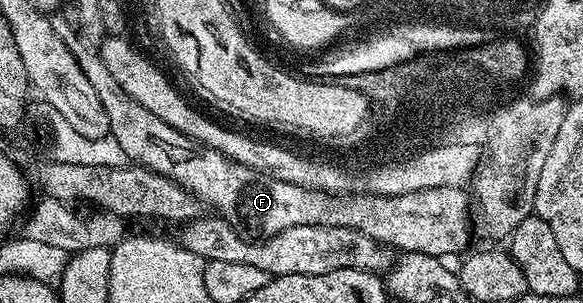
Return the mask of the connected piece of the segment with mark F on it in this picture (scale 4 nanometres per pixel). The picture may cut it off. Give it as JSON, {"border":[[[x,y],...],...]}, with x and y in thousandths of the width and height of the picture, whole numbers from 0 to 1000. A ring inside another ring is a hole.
{"border":[[[91,53],[87,76],[99,129],[120,155],[120,182],[134,195],[134,221],[141,221],[141,248],[154,261],[168,327],[175,327],[175,353],[182,353],[182,383],[189,389],[189,449],[216,498],[221,535],[262,558],[271,578],[285,578],[285,591],[304,597],[355,686],[358,677],[364,686],[358,693],[369,696],[389,739],[424,779],[444,789],[477,776],[477,762],[491,762],[491,749],[564,743],[612,756],[643,795],[693,835],[729,835],[739,848],[768,855],[774,835],[794,838],[804,818],[803,752],[813,743],[813,729],[803,719],[806,650],[794,620],[744,617],[674,650],[635,637],[605,647],[528,627],[504,604],[485,601],[484,591],[460,584],[389,521],[372,495],[329,465],[271,393],[262,370],[250,366],[242,340],[209,300],[170,172],[158,158],[156,132],[142,135],[130,112],[129,89],[110,56]]]}

